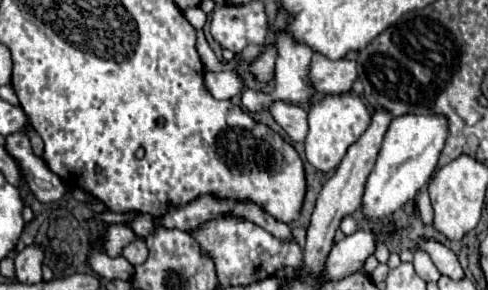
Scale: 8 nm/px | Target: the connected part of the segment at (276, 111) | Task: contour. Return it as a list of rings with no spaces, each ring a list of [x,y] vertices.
[[[273,102],[271,104],[271,116],[283,130],[291,136],[295,142],[303,142],[307,136],[307,112],[297,106],[297,104],[287,104],[287,102]]]

